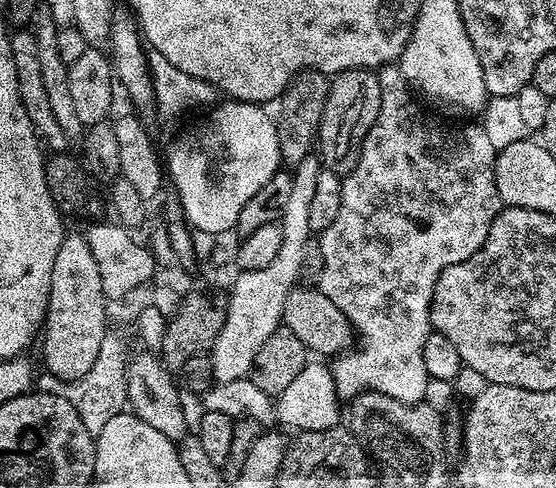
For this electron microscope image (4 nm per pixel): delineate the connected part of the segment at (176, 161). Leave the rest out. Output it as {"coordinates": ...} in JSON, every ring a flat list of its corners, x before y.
{"coordinates":[[227,99,224,102,224,105,216,104,196,129,177,138,175,146,165,153,165,169,170,184,171,181,175,184,175,191,179,195,177,203,188,226,195,231,216,235,235,229,241,207,245,207,245,203,249,203,249,199,253,199,253,195,257,195,257,191,261,191,261,187,265,187,265,183,269,183,269,179,273,179,273,175,281,169,274,116,270,112,267,114,263,110,266,108,254,101]]}

